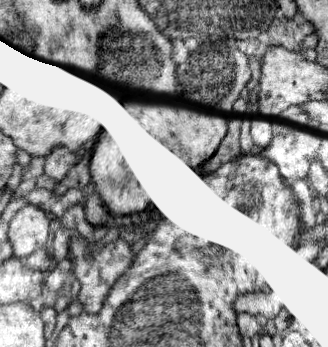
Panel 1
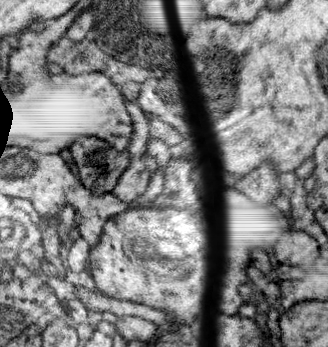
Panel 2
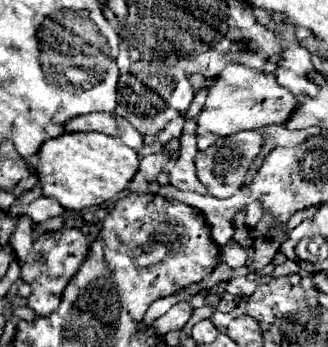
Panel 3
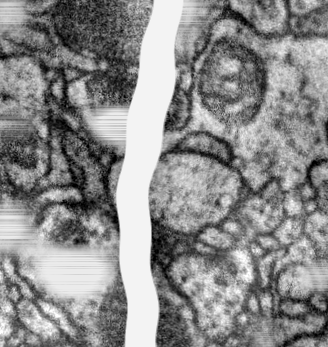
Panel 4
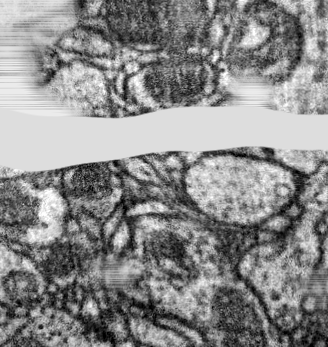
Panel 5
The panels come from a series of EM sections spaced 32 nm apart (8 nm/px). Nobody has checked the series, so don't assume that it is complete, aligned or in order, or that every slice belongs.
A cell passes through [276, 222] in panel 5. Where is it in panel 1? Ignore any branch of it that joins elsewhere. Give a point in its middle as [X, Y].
[94, 212]

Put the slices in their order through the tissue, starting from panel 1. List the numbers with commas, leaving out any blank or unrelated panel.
1, 2, 3, 4, 5

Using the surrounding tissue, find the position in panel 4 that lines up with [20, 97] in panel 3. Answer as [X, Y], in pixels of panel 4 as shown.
[268, 142]

